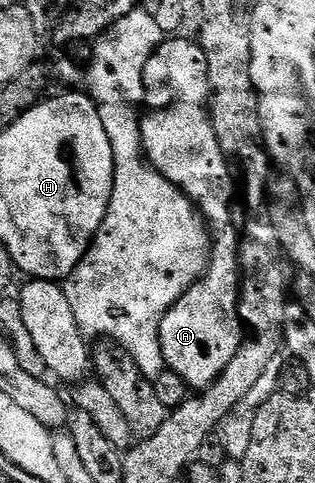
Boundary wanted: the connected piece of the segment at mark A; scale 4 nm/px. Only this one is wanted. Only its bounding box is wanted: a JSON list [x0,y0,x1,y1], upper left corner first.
[139,37,245,389]

